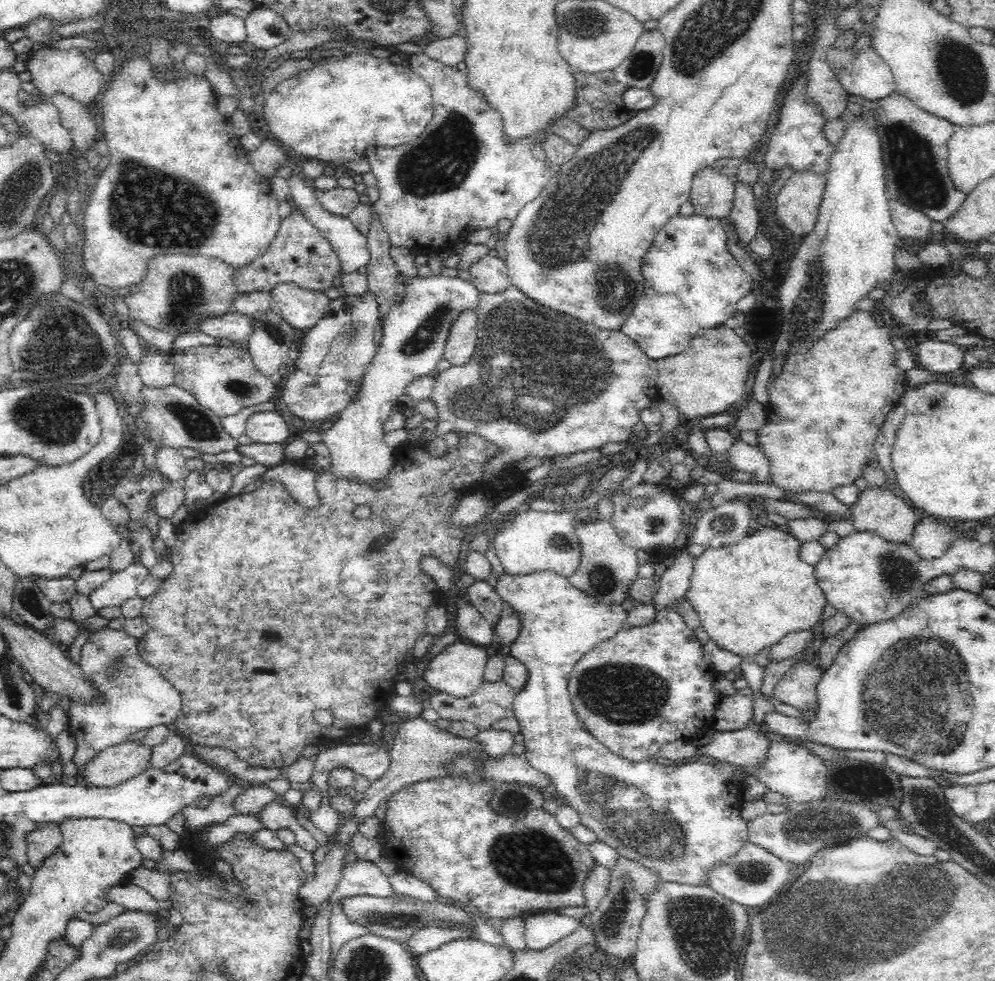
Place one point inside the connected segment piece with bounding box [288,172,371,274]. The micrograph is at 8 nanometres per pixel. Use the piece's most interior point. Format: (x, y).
(350, 245)

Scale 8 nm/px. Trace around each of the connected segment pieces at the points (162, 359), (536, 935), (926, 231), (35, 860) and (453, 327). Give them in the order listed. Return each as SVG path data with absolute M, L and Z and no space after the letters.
M144 349L138 362L138 372L142 384L152 387L167 387L175 383L174 360L172 354L160 354Z
M556 911L524 916L525 950L536 952L544 950L566 938L576 930L579 920Z
M889 198L892 222L900 237L926 239L931 235L931 222L926 215Z
M56 823L38 824L32 832L26 834L26 854L33 867L41 865L41 860L52 854L62 842L60 827Z
M466 307L449 326L443 358L452 365L463 365L472 358L476 343L477 312Z

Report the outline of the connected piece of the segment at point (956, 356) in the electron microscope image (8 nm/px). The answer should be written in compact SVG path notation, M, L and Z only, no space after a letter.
M932 338L921 343L916 343L918 355L916 360L918 366L940 374L960 371L964 366L964 354L969 351L967 348L953 342L940 342Z

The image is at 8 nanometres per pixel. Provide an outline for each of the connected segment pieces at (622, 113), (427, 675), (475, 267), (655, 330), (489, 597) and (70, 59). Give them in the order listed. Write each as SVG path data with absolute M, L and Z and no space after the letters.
M572 70L576 81L576 103L570 108L564 117L577 122L586 131L610 130L620 123L625 123L631 113L624 107L622 94L628 88L616 81L614 71L602 71L599 73L584 73L580 70Z
M455 641L436 654L428 665L424 665L421 675L438 693L447 693L457 698L466 698L477 692L484 680L484 670L488 660L488 652L481 645L472 642Z
M483 256L469 266L469 272L469 281L480 293L499 293L511 285L508 267L500 257Z
M679 214L668 220L656 233L652 246L642 262L643 295L620 328L624 334L640 345L640 349L648 359L659 361L684 352L699 330L722 326L728 318L738 313L736 304L751 292L753 279L727 252L725 247L727 240L726 231L720 220L696 214L687 218Z
M476 581L468 588L465 588L465 595L469 603L476 608L476 611L492 623L498 625L501 620L504 602L499 592L490 586L486 581Z
M41 48L30 52L27 58L28 79L36 85L36 90L49 97L50 94L62 92L69 98L83 105L94 103L96 96L105 87L105 79L100 71L94 67L94 63L87 59L79 48L60 49Z

